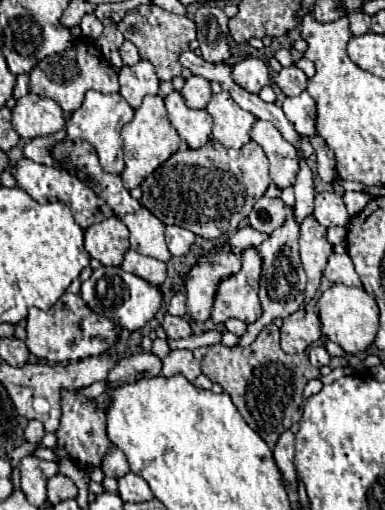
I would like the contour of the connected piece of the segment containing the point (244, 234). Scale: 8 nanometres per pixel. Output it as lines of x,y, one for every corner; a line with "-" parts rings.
244,226
244,228
240,228
240,230
236,230
236,232
232,232
224,242
222,242
222,246
226,246
226,248
230,248
232,252
242,252
242,250
246,250
246,248
250,248
250,246
258,246
258,244
262,244
264,240
266,240
268,236
262,232
256,232
254,228
250,228
250,226

